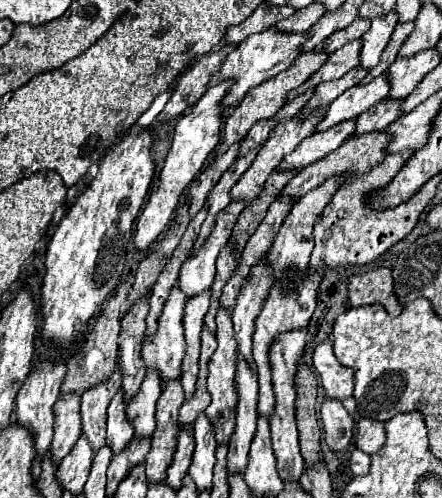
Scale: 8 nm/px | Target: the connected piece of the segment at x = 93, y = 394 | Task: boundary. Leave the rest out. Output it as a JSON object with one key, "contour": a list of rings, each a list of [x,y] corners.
{"contour":[[[115,368],[113,376],[107,382],[87,390],[81,396],[81,426],[87,442],[91,442],[93,452],[105,446],[105,428],[107,428],[107,406],[111,398],[121,388],[121,372]]]}

